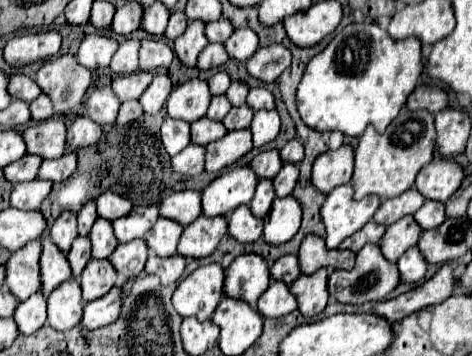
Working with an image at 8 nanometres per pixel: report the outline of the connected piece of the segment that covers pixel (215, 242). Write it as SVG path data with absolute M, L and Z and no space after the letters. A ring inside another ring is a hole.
M199 216L193 224L189 224L183 230L177 246L177 254L185 258L205 258L213 254L213 250L219 246L225 234L227 234L225 218Z

